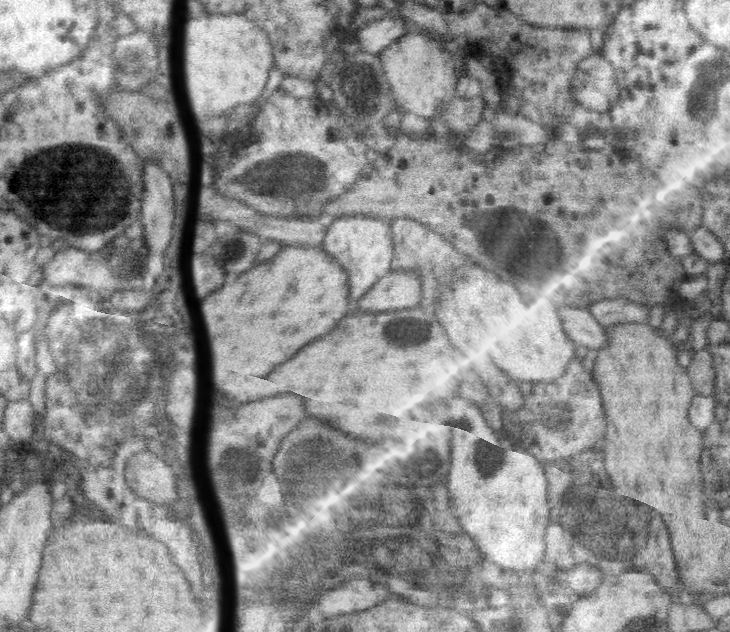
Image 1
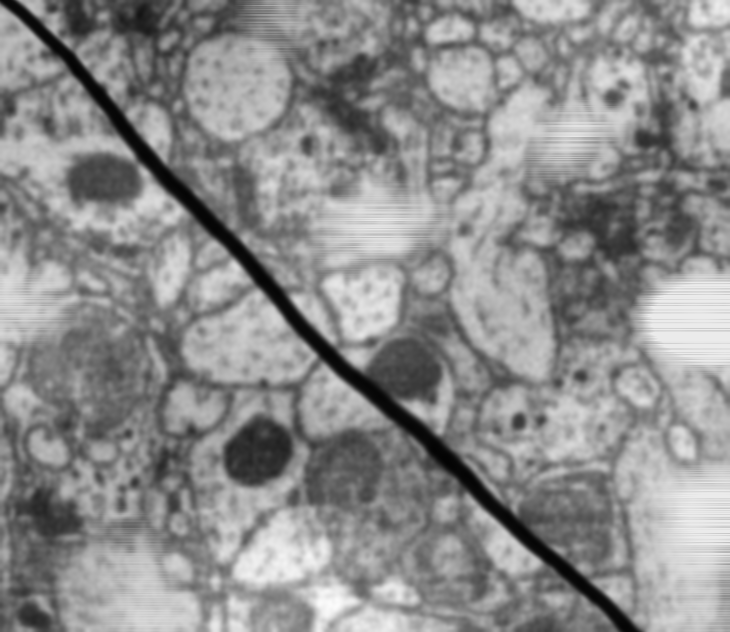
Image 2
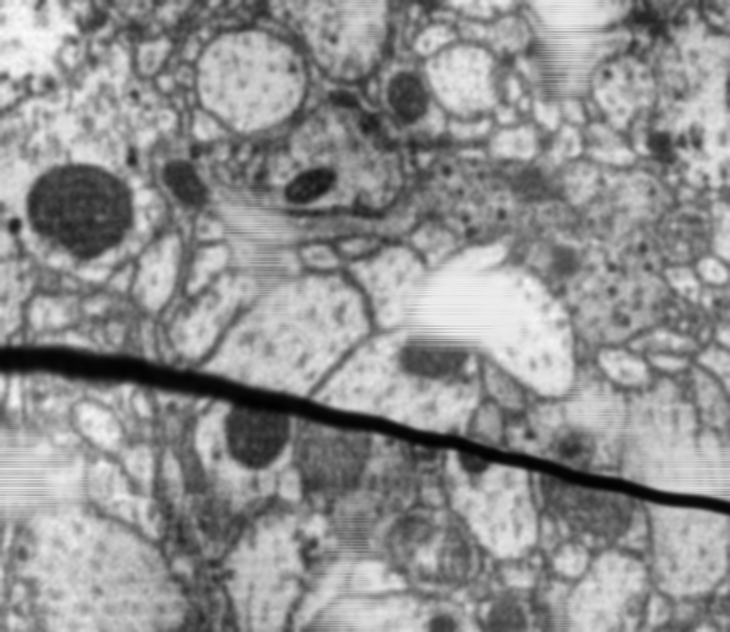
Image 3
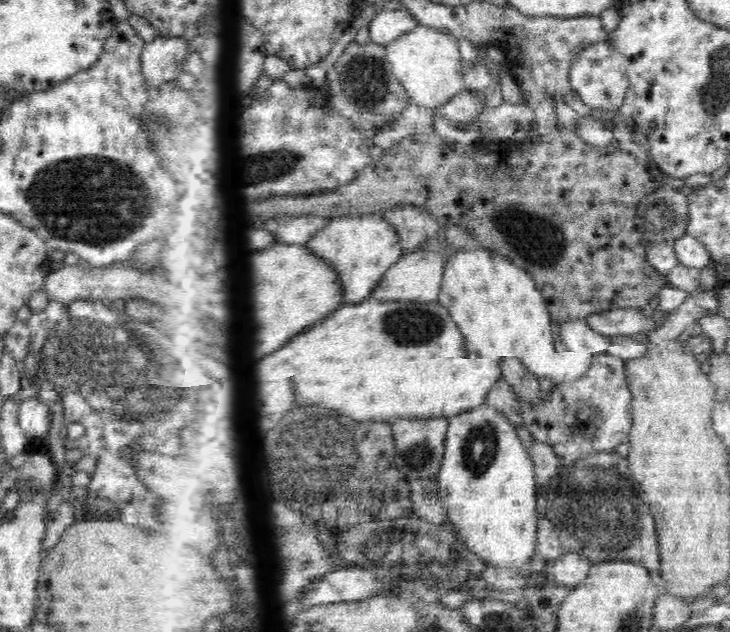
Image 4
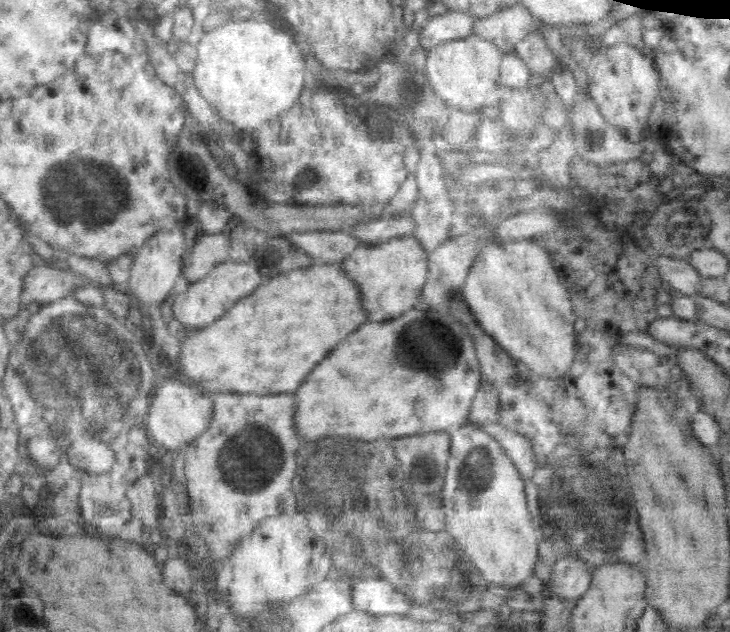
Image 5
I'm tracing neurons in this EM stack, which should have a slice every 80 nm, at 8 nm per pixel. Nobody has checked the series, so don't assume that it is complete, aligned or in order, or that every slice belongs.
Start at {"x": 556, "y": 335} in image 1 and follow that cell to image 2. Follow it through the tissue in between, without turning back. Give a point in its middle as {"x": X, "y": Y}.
{"x": 500, "y": 296}

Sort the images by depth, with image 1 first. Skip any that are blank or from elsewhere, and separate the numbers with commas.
1, 4, 3, 5, 2

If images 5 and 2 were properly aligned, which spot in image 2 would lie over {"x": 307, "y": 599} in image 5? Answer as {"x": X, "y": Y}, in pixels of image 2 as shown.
{"x": 315, "y": 591}

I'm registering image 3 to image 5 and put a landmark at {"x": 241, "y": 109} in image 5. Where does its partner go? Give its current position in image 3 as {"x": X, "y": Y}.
{"x": 239, "y": 121}

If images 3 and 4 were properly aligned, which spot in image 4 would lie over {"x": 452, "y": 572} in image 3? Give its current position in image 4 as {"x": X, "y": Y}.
{"x": 446, "y": 584}

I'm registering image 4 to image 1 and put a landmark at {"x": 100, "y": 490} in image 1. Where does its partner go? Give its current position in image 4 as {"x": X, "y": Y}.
{"x": 110, "y": 486}

